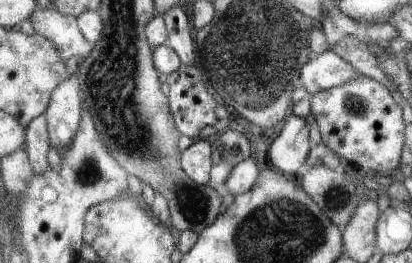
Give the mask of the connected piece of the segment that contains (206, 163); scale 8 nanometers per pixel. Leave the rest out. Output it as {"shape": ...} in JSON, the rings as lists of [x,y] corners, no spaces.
{"shape":[[[195,140],[185,149],[183,156],[184,170],[188,177],[197,184],[206,185],[210,181],[212,169],[211,145],[207,141]]]}

